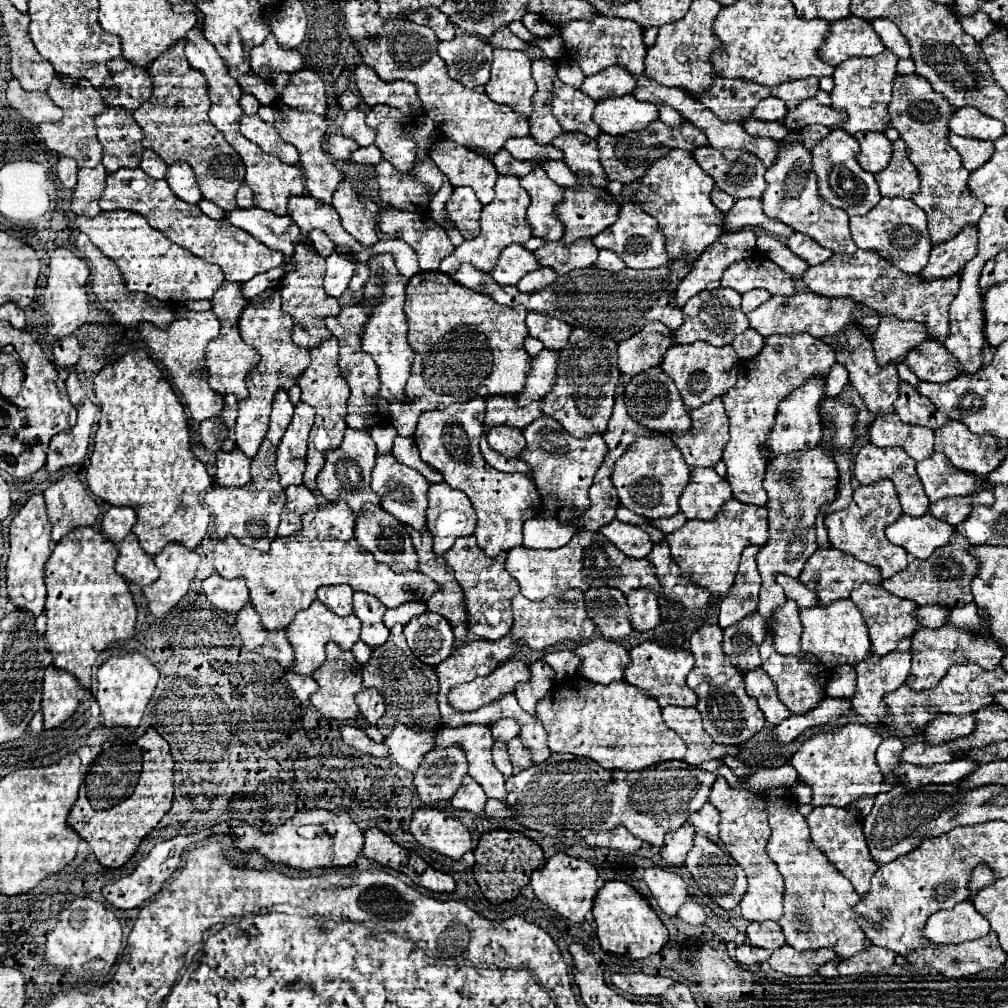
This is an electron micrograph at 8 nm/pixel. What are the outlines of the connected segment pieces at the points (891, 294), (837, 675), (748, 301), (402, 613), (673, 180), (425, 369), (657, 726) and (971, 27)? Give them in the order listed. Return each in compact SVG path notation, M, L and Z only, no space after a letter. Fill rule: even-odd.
M859 249L853 255L833 255L821 265L807 267L801 279L813 293L827 297L853 297L877 313L925 323L933 339L943 341L949 333L949 303L953 301L953 295L957 295L957 275L941 281L923 281L917 275L903 273L877 251Z
M839 665L831 677L831 681L827 683L827 695L829 697L839 697L839 699L851 699L855 693L855 683L857 683L857 675L855 675L855 667L851 665Z
M753 289L753 291L749 291L749 293L745 293L745 295L743 295L743 301L741 301L741 311L745 311L745 313L753 311L755 307L763 305L769 297L771 297L771 295L769 295L769 291Z
M405 603L395 609L388 609L383 620L387 628L392 628L394 624L404 626L411 617L425 613L425 611L427 611L427 607L423 603L421 603L421 611L419 611L419 603Z
M669 151L665 157L657 159L653 167L641 177L641 191L635 193L633 203L645 209L659 221L659 227L667 239L667 253L671 259L683 259L683 255L693 255L691 263L721 235L723 213L717 211L709 199L715 181L699 167L689 151Z
M419 271L413 275L407 285L405 315L409 325L409 343L415 347L417 355L407 381L407 397L429 403L431 409L435 409L451 403L465 403L473 397L521 393L531 371L531 355L523 347L529 335L525 323L527 314L524 306L503 307L489 295L467 289L441 271Z
M579 677L557 681L545 693L545 697L537 701L537 717L549 733L547 745L551 751L595 759L603 769L641 771L659 761L685 757L685 743L673 731L669 731L669 727L665 727L657 701L627 681L613 681L611 685L599 685Z
M975 13L969 19L961 19L961 25L971 37L981 41L989 33L989 27L993 27L993 21L985 13Z

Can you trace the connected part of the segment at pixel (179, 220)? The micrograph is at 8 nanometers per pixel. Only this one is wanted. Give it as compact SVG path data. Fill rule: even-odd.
M121 169L113 175L107 175L107 187L103 191L103 197L99 199L99 207L103 211L129 209L129 211L141 213L157 231L167 235L173 243L181 245L183 249L191 251L193 255L209 263L219 265L227 281L245 283L259 273L279 267L285 259L281 251L269 249L261 241L253 239L241 227L235 227L225 219L215 221L207 217L199 207L187 205L167 187L167 181L157 181L145 175L141 169Z

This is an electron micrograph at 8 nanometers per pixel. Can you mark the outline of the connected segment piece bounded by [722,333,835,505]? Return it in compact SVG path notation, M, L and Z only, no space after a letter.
M769 335L765 337L763 351L749 361L743 361L739 367L739 379L733 391L725 393L725 411L729 415L731 439L727 443L722 460L727 467L727 481L733 489L733 495L741 503L765 505L767 495L763 489L766 461L761 452L767 431L773 425L777 403L793 389L801 379L809 375L827 375L835 363L835 349L813 335Z

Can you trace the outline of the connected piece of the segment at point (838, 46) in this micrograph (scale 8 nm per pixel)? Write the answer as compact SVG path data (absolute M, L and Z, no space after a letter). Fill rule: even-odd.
M851 15L833 23L831 39L825 39L819 55L825 59L825 63L835 67L849 57L875 57L885 49L887 47L873 31L869 21Z

